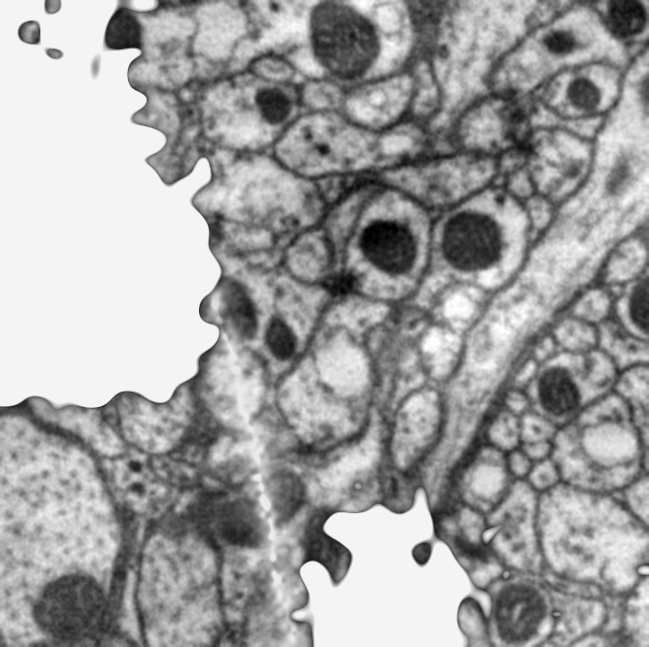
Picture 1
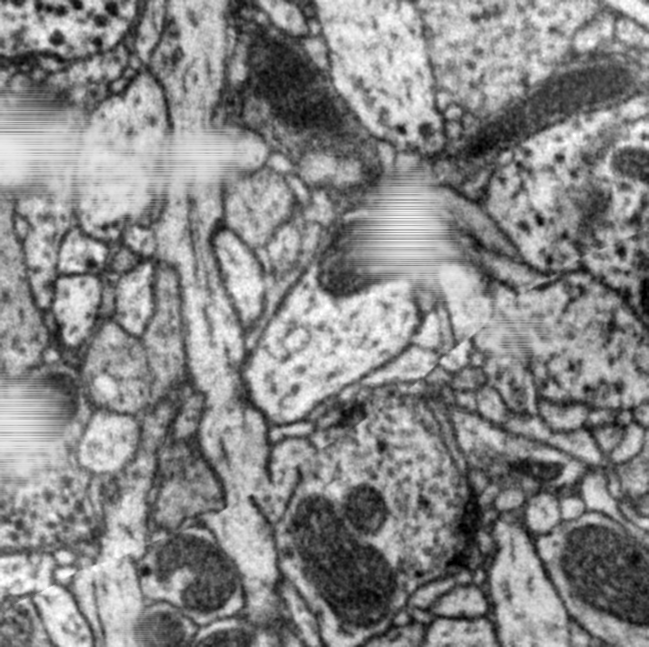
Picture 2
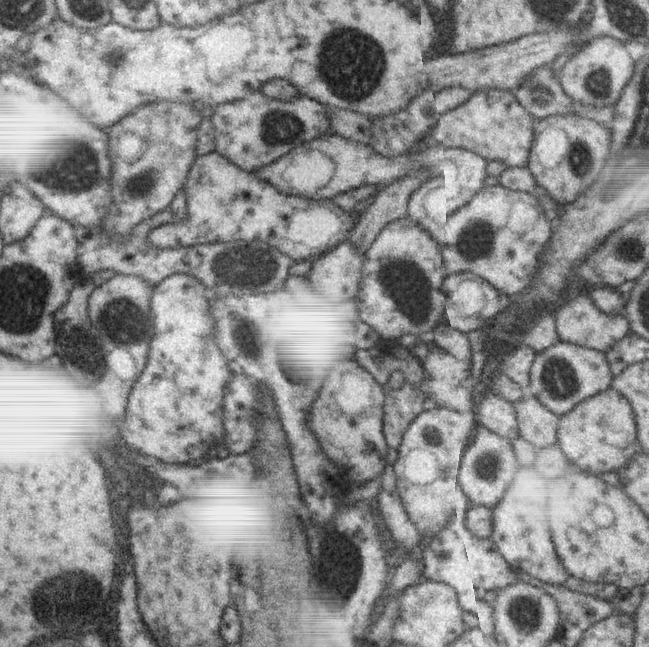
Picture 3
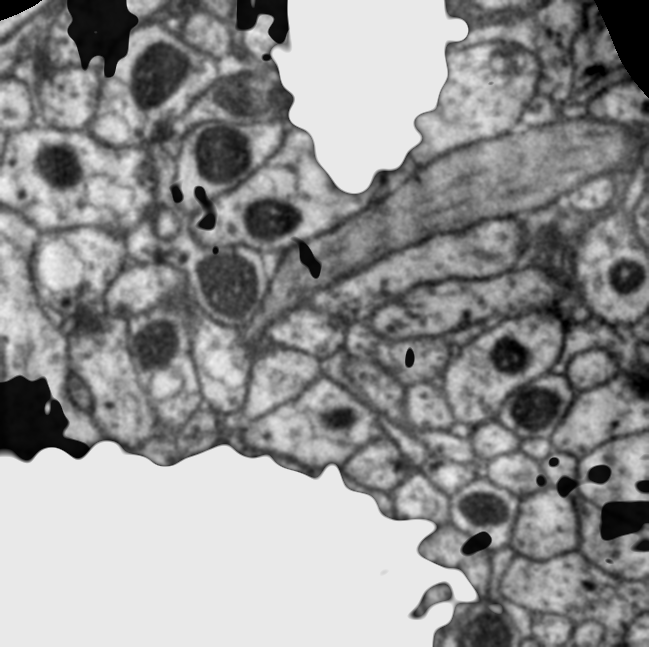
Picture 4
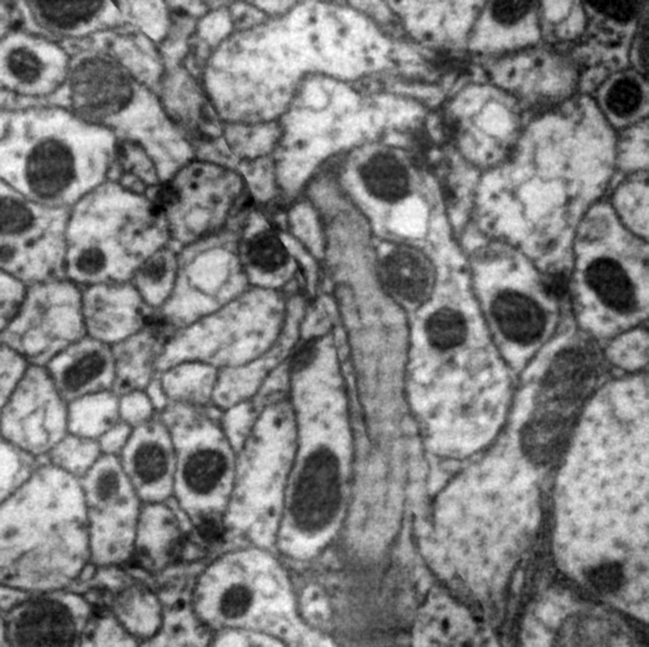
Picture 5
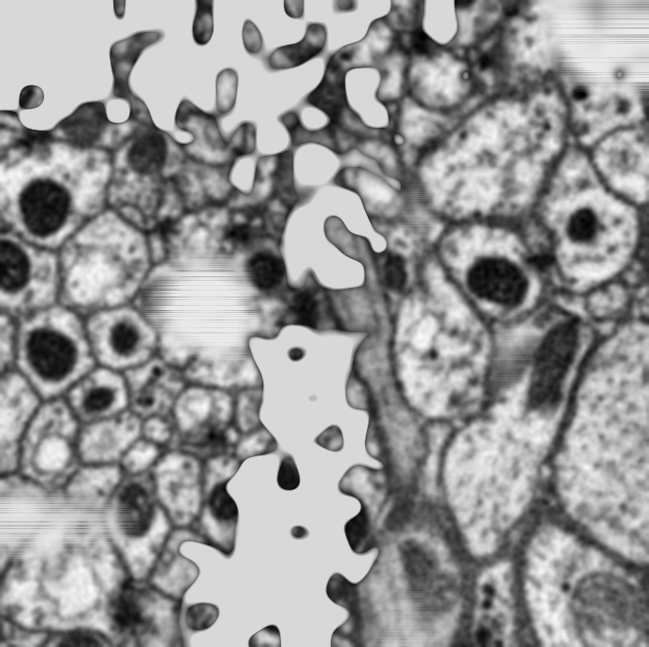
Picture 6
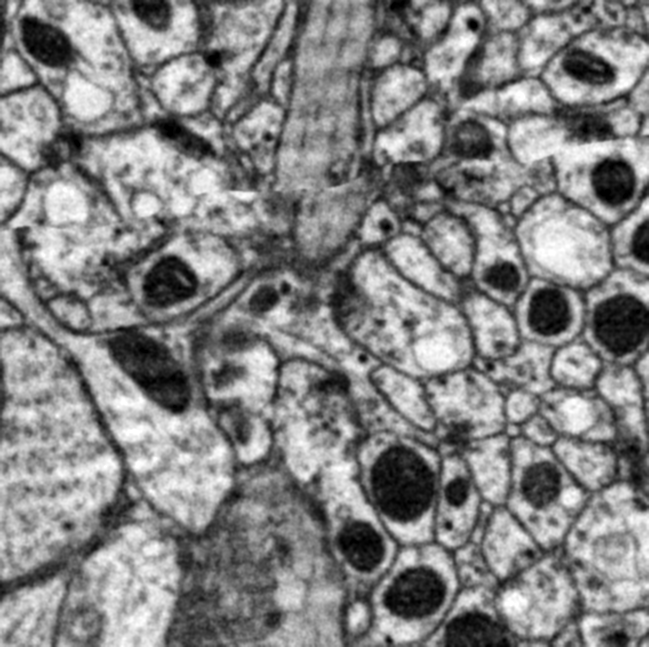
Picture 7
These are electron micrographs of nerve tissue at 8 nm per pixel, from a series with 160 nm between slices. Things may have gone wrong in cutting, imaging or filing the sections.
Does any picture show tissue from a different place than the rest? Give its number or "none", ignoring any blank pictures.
2

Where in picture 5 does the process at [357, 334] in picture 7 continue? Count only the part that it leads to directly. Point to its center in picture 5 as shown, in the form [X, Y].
[239, 333]

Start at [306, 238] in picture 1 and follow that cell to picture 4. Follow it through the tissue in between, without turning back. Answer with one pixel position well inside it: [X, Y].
[280, 376]

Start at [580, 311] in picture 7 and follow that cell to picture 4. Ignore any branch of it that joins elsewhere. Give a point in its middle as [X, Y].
[408, 498]

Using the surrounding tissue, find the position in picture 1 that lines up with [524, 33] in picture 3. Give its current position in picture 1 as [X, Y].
[522, 38]

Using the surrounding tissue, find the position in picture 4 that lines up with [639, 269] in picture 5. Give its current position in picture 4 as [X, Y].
[129, 77]

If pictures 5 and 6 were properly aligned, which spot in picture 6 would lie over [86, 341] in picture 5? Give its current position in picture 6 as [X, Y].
[99, 374]

